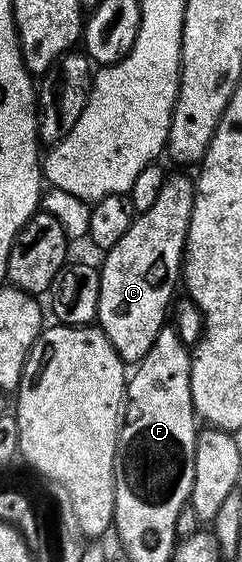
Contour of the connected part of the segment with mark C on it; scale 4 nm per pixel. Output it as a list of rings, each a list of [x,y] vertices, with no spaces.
[[[175,172],[179,174],[168,173],[161,184],[161,193],[157,195],[157,201],[153,204],[153,208],[149,208],[144,214],[138,215],[135,222],[129,228],[129,232],[125,232],[125,236],[121,236],[121,240],[117,240],[117,244],[113,244],[113,248],[106,251],[107,258],[101,265],[99,270],[99,283],[101,284],[101,292],[99,293],[99,312],[97,315],[98,329],[103,331],[103,335],[109,340],[109,344],[113,344],[113,348],[117,351],[124,363],[137,364],[145,356],[145,352],[149,352],[149,348],[153,348],[153,340],[157,340],[157,332],[168,321],[169,311],[173,306],[173,299],[175,294],[175,282],[180,281],[181,278],[181,259],[183,256],[183,249],[187,247],[187,233],[189,232],[189,220],[193,216],[193,200],[195,199],[195,183],[189,177],[186,178],[186,173]]]

